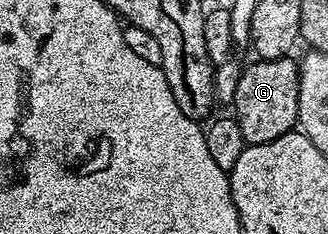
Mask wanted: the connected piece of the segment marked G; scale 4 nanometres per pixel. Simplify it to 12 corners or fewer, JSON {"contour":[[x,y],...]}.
{"contour":[[297,60],[243,68],[232,104],[247,145],[298,124]]}

